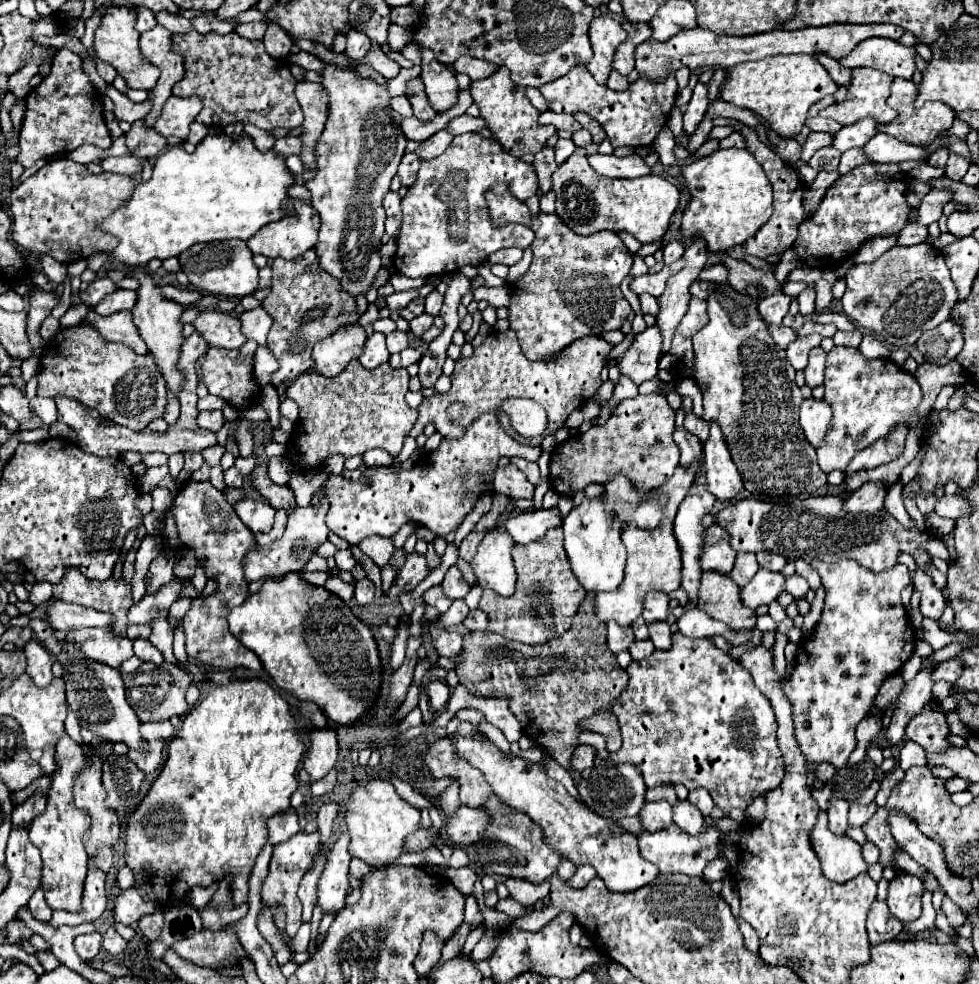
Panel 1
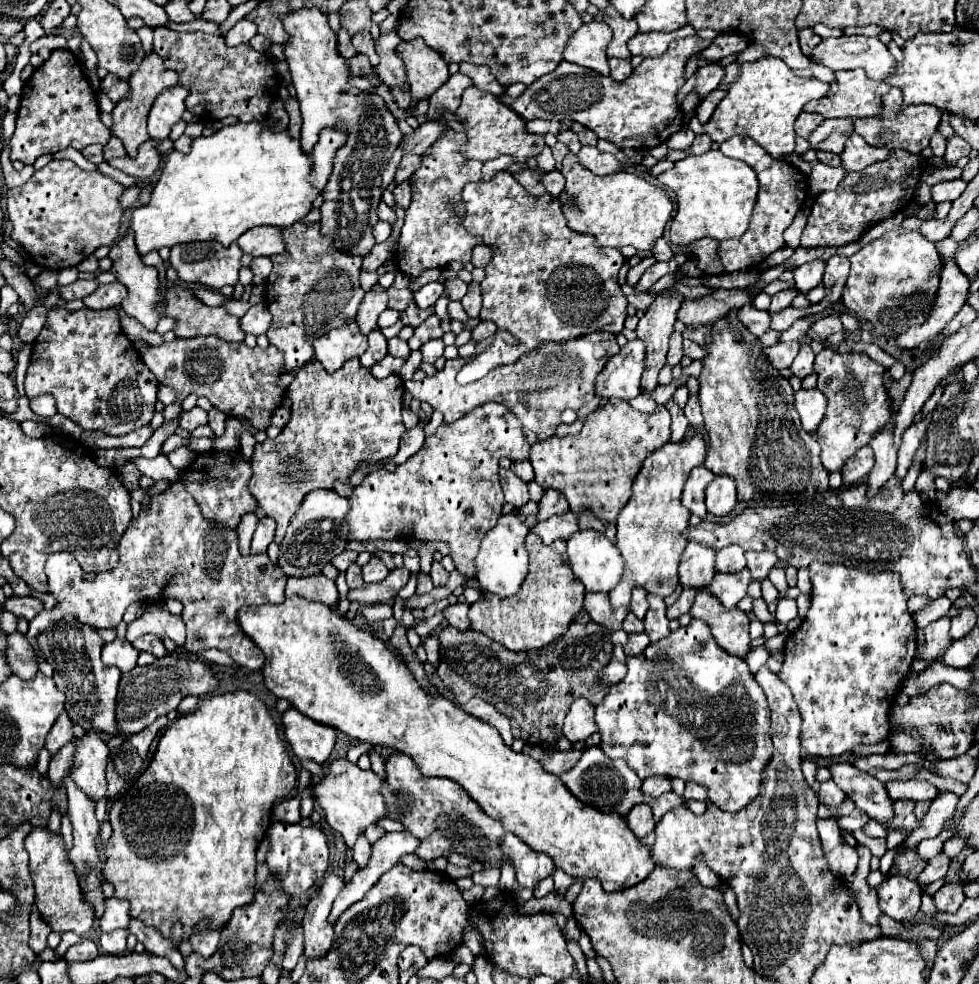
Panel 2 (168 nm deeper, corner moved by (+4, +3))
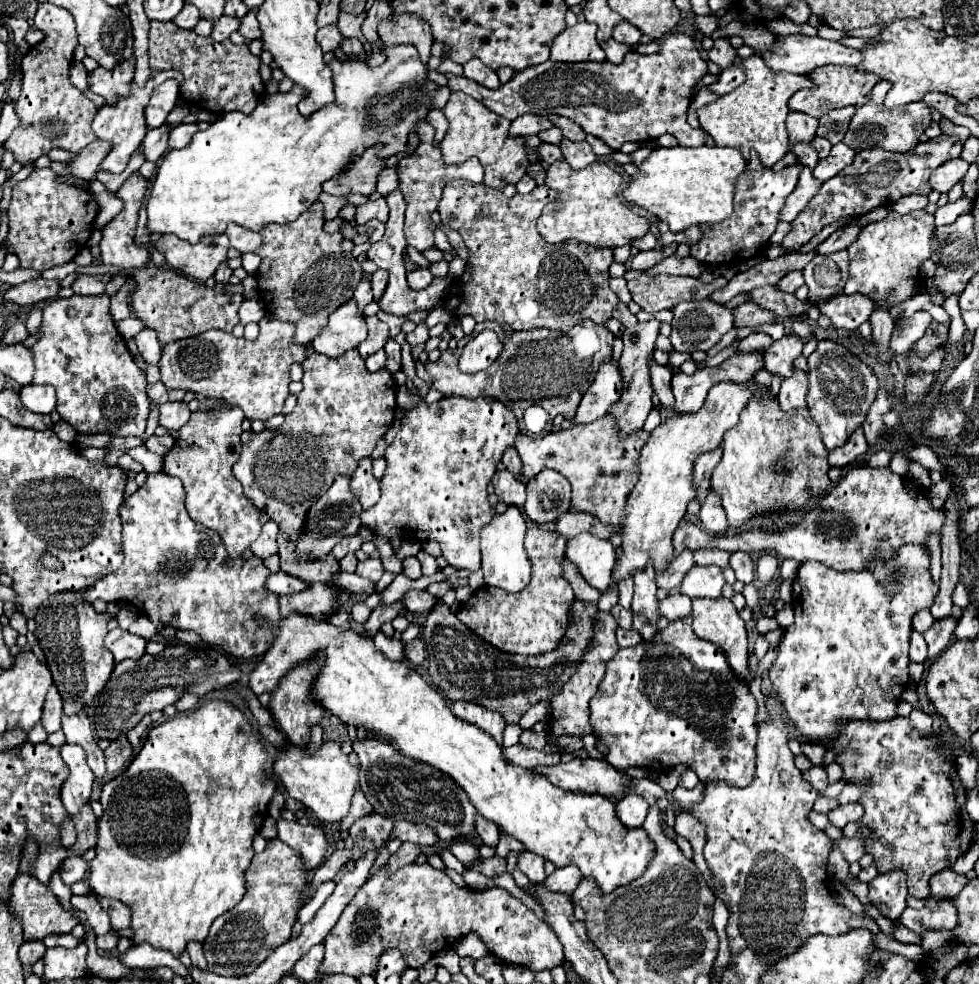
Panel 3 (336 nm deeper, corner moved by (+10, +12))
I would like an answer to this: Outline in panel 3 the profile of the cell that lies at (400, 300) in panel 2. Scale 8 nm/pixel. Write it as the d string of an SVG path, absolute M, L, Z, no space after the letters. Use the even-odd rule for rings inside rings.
M378 269L378 271L372 273L370 283L372 283L372 291L374 291L374 299L376 299L376 301L378 301L378 297L384 293L386 281L388 281L388 277L386 277L386 271L384 271L384 269Z

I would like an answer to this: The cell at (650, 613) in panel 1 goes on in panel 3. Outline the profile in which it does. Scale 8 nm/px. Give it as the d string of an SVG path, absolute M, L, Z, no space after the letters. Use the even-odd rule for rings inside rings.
M632 577L622 579L622 581L618 583L618 589L620 589L620 601L618 601L618 603L620 603L624 609L630 609L630 605L632 605L632 587L634 587Z

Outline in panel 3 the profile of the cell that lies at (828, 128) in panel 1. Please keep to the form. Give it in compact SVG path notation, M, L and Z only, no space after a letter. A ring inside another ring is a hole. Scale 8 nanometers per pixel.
M788 113L786 119L786 131L790 143L810 143L816 135L818 119L804 117L802 113Z

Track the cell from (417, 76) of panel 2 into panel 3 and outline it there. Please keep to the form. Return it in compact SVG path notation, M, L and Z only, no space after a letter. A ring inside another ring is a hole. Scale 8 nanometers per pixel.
M402 13L398 17L398 21L396 19L382 21L382 25L378 25L378 33L386 45L412 43L418 49L422 63L428 63L434 37L430 33L430 25L426 21L422 21L420 17Z

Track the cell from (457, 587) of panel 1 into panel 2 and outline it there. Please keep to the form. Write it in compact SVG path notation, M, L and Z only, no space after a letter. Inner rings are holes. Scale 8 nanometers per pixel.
M432 562L432 572L430 572L430 578L434 582L434 586L444 586L448 582L448 572L444 570L444 566L440 562Z

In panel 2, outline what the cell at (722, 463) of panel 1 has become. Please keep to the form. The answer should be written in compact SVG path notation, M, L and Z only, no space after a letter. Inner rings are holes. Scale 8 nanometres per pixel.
M716 476L706 488L706 506L714 516L732 514L736 500L736 480L732 476Z

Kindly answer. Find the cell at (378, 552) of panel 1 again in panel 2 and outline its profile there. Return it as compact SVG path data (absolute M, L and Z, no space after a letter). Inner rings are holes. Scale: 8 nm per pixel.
M372 556L370 562L362 566L362 576L364 576L364 582L380 582L382 578L388 576L388 570L378 556Z

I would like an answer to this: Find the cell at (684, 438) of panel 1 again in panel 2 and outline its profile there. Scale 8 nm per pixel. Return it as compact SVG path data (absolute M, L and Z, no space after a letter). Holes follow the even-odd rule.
M668 400L666 406L668 406L670 416L672 416L672 426L670 426L670 430L672 430L672 442L680 442L680 440L686 438L690 424L688 424L688 420L684 418L684 412L682 412L672 400Z

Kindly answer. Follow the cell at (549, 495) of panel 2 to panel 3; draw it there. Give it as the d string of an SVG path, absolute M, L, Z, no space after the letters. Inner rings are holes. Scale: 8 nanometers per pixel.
M542 471L538 477L526 483L526 503L524 511L534 523L552 523L570 507L570 483L556 471Z

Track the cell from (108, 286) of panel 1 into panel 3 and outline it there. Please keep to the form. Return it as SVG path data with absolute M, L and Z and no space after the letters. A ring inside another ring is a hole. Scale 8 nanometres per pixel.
M34 279L34 281L26 281L22 285L10 287L2 301L10 301L16 305L36 305L40 301L50 301L54 297L58 297L60 291L60 283L58 281L48 281L48 279Z

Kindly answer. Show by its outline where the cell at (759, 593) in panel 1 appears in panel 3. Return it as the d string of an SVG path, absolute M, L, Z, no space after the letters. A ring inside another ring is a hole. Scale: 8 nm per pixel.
M706 565L706 567L692 567L690 573L686 573L682 585L680 585L680 593L688 595L690 599L696 597L708 597L708 599L718 599L722 587L726 585L722 569L714 567L714 565Z

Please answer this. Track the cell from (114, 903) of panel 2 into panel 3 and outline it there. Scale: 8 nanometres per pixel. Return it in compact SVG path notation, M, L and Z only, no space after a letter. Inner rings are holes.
M72 895L70 903L74 909L86 913L86 919L96 935L104 935L112 929L108 913L100 907L100 903L94 899L94 895Z

